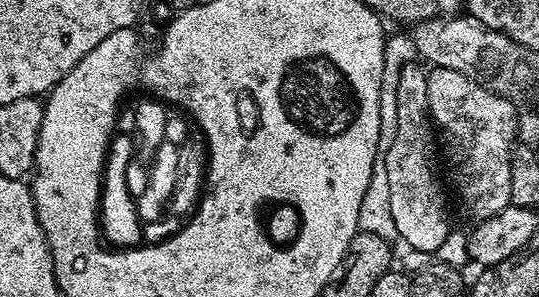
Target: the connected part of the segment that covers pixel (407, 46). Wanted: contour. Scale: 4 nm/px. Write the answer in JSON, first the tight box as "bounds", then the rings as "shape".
{"bounds":[359,34,416,242],"shape":[[[408,34],[390,35],[385,42],[385,77],[380,84],[380,142],[375,166],[371,166],[371,183],[363,194],[363,203],[359,206],[360,231],[367,234],[377,234],[379,238],[393,242],[398,239],[395,230],[395,218],[391,218],[391,190],[387,182],[387,166],[385,154],[391,148],[394,136],[398,130],[398,78],[404,64],[410,64],[416,59],[416,50],[412,37]]]}

